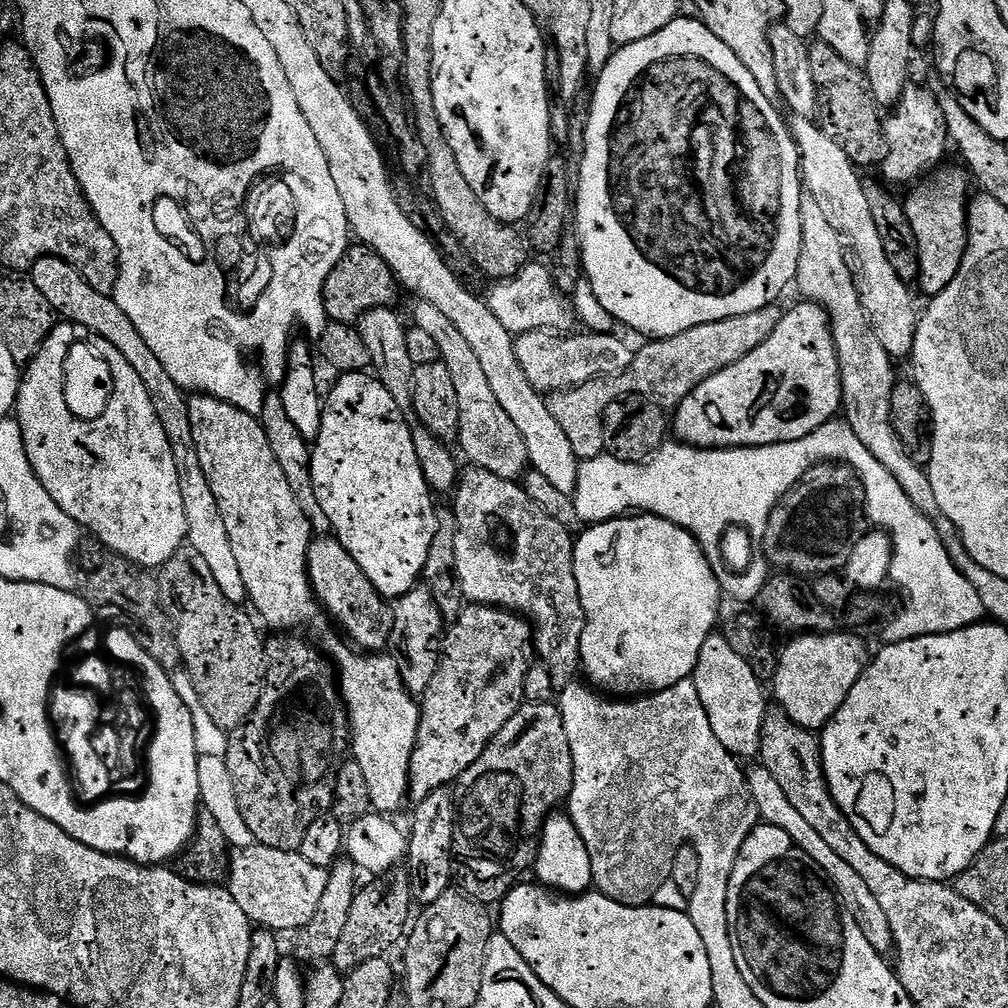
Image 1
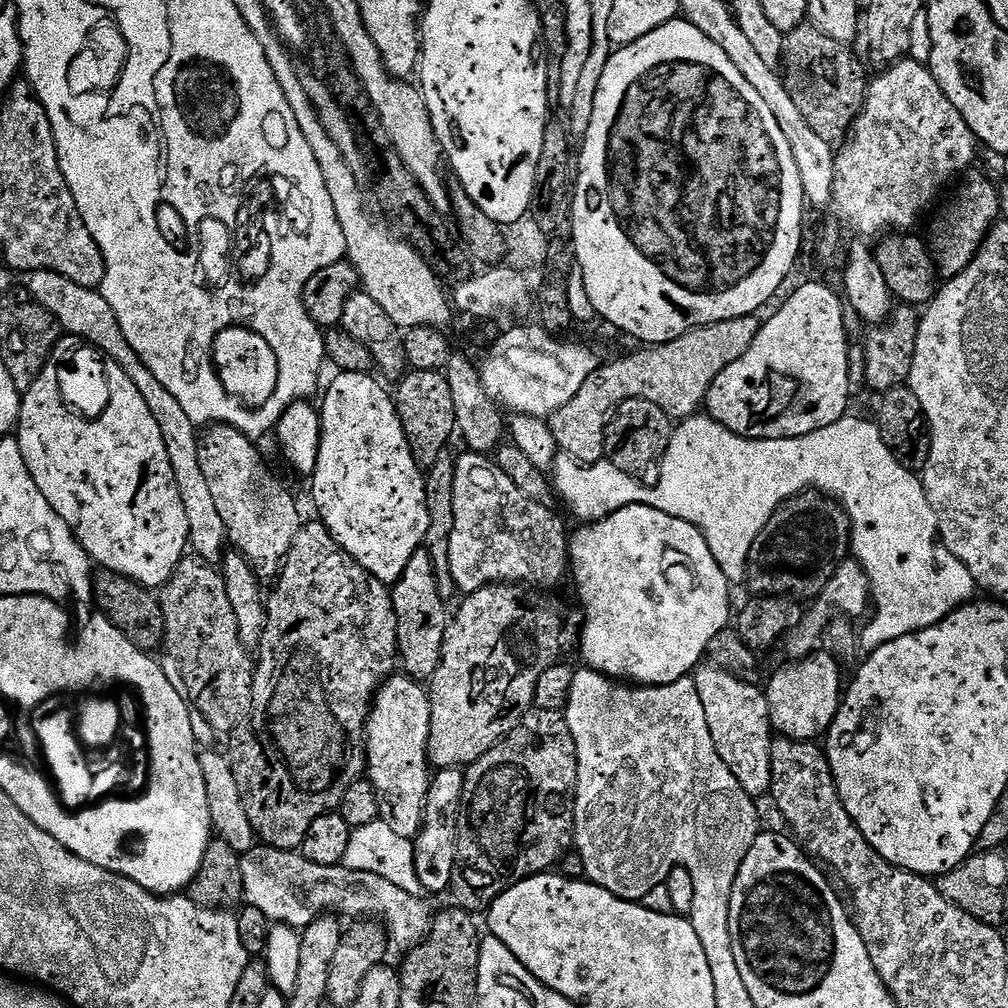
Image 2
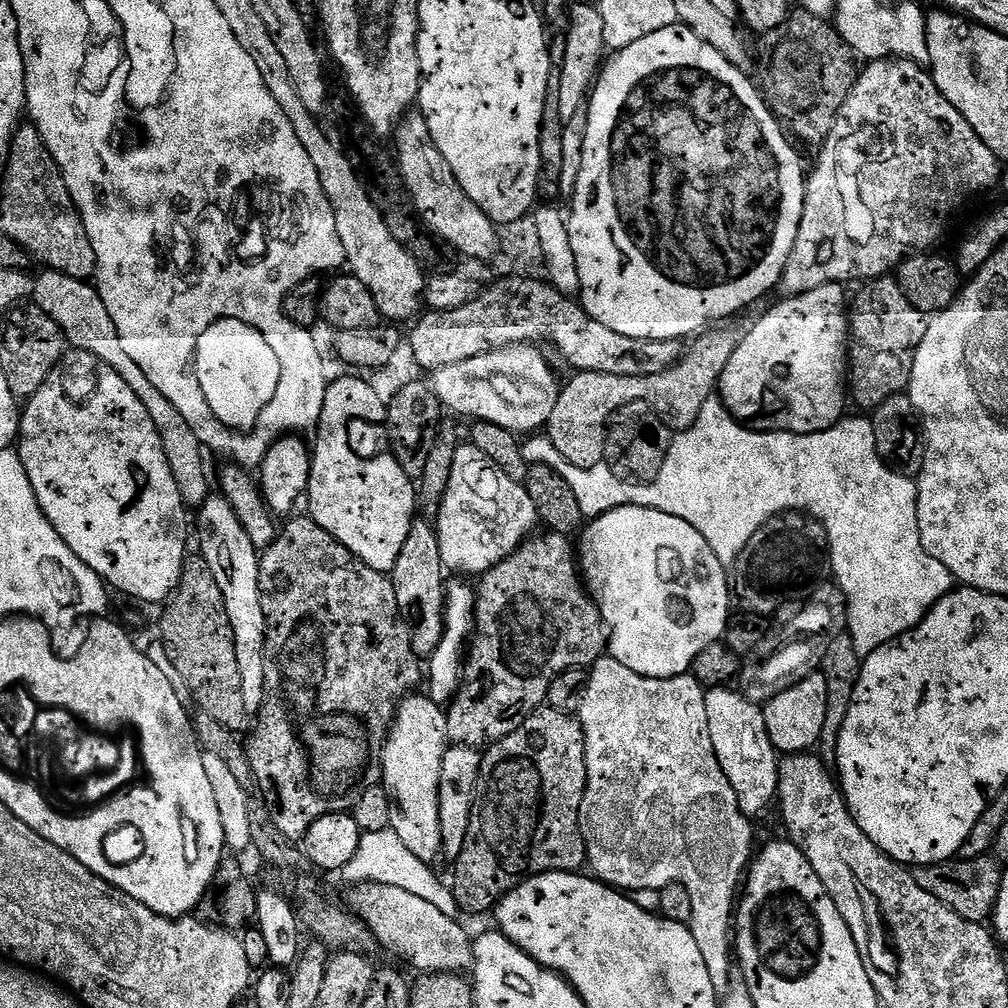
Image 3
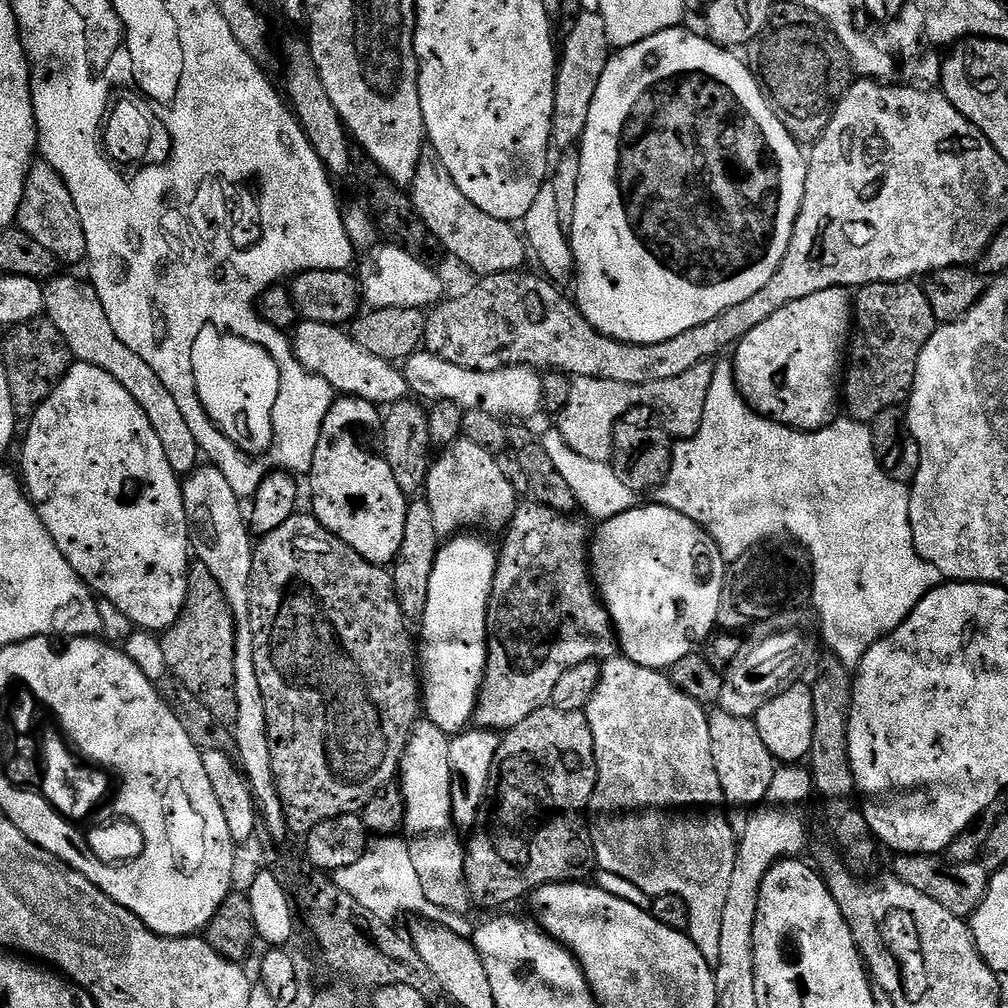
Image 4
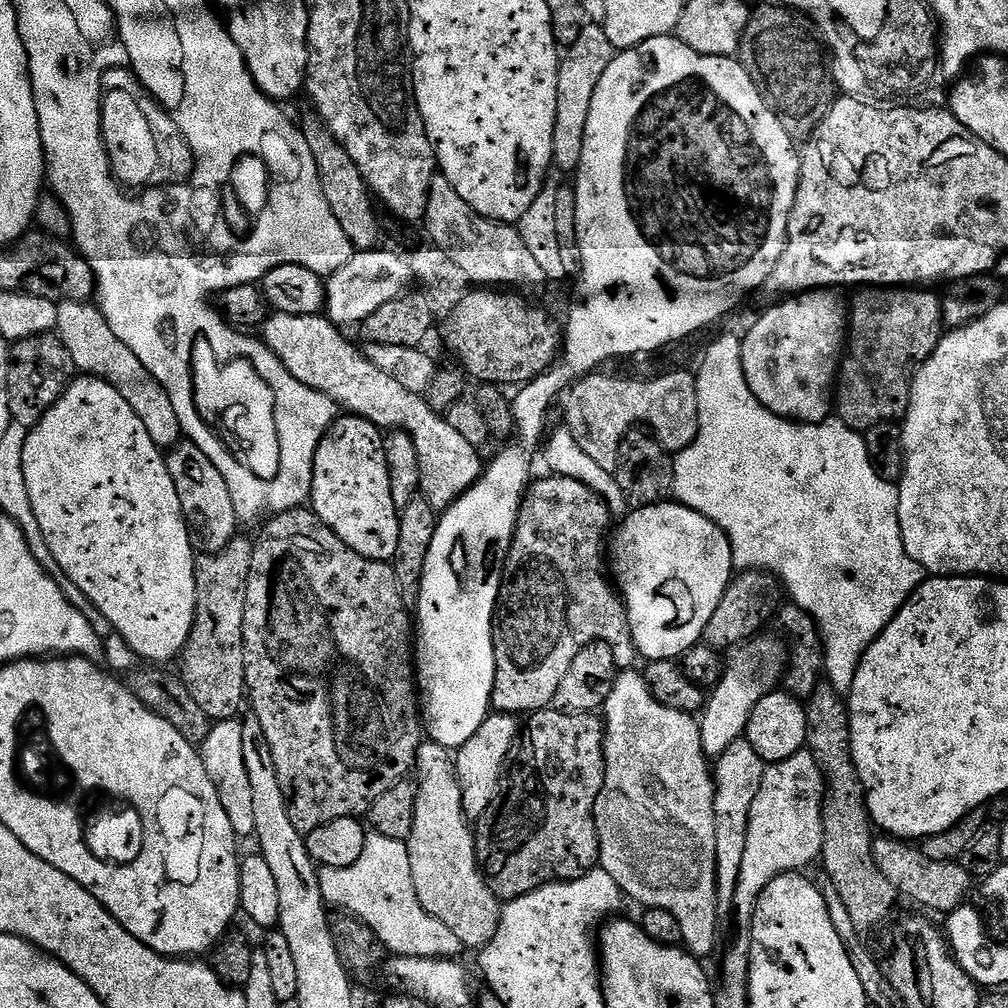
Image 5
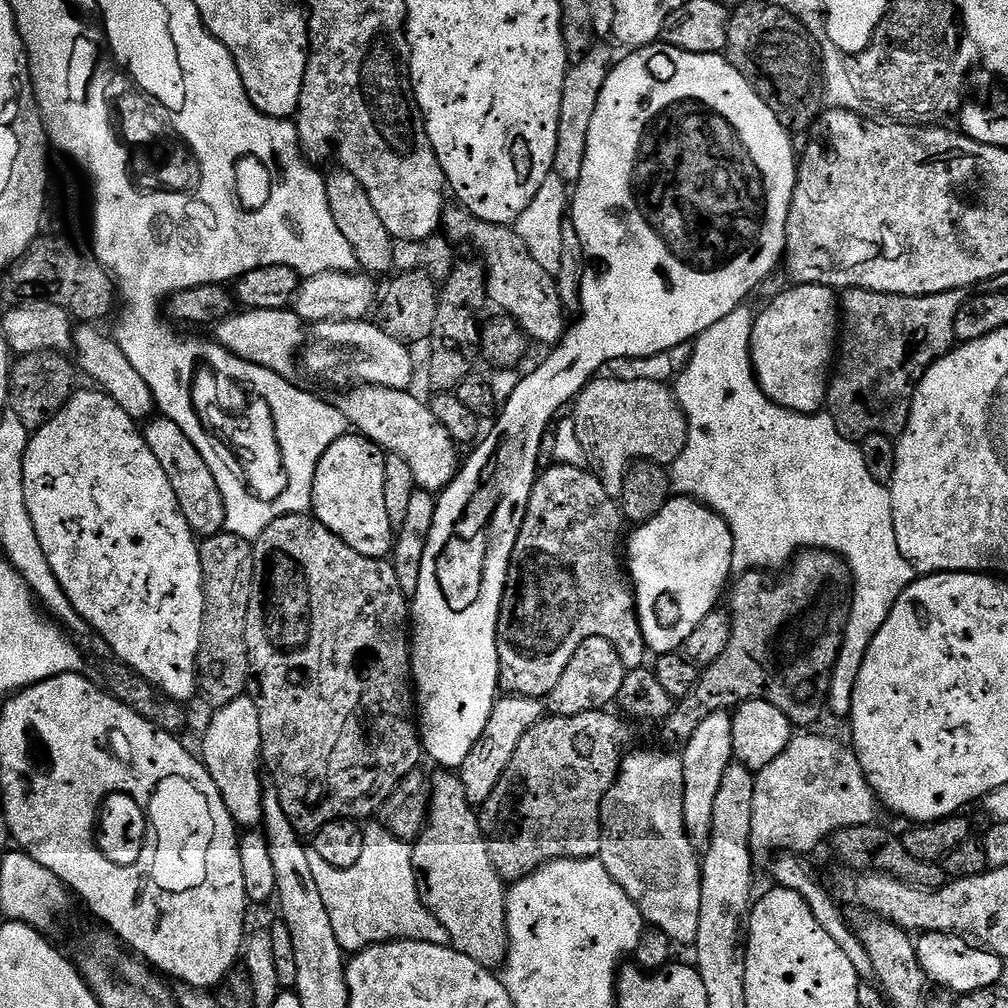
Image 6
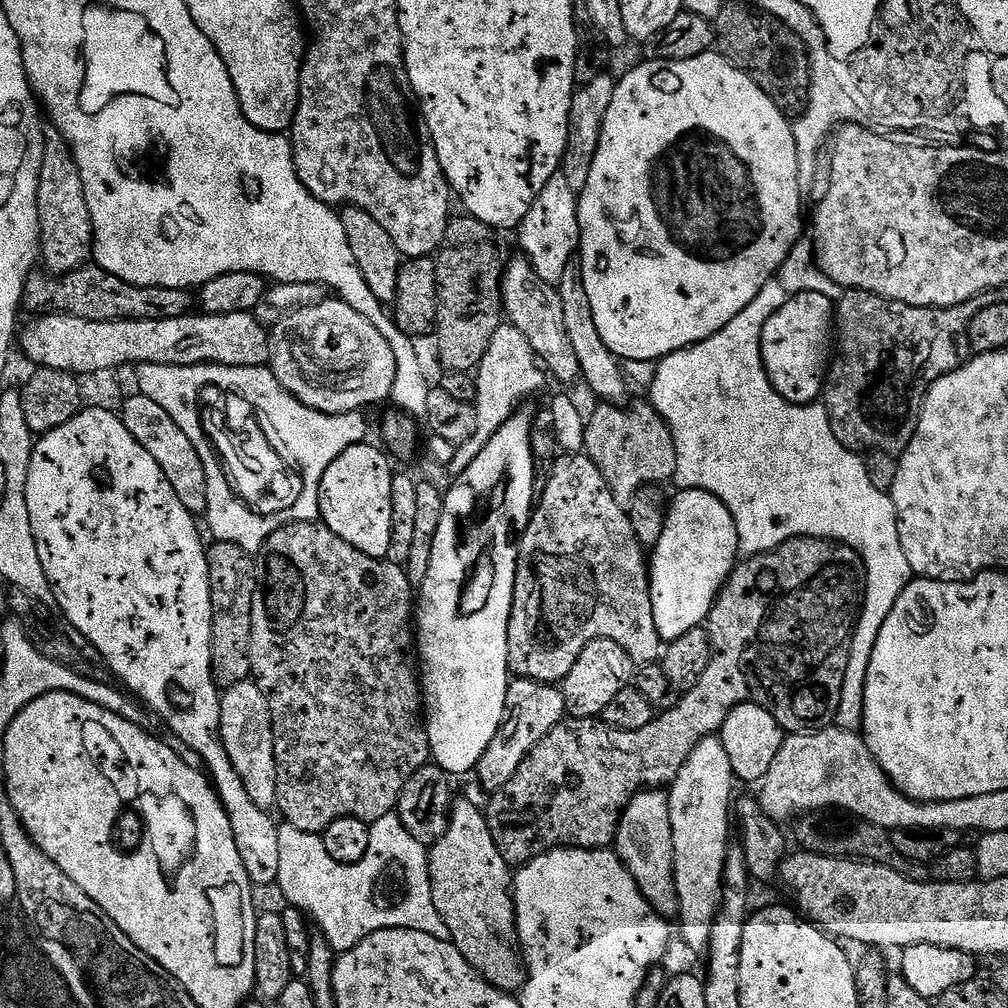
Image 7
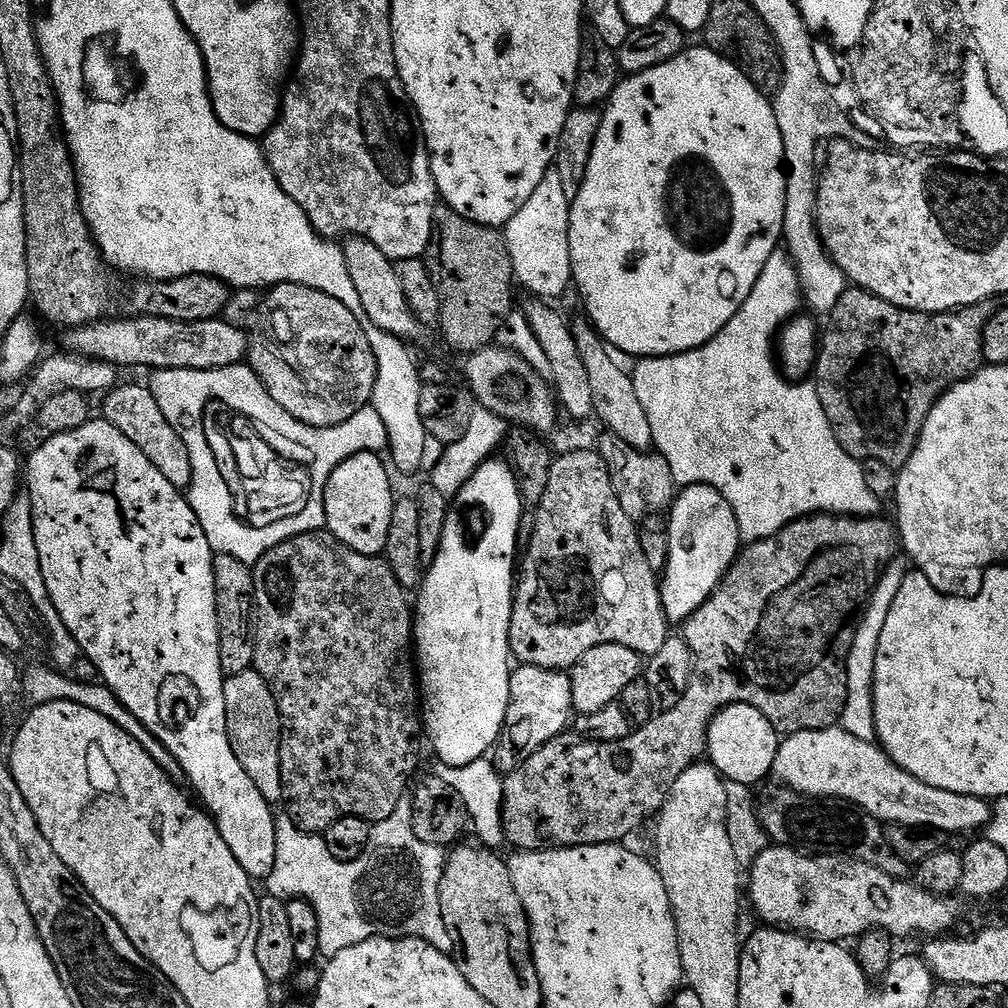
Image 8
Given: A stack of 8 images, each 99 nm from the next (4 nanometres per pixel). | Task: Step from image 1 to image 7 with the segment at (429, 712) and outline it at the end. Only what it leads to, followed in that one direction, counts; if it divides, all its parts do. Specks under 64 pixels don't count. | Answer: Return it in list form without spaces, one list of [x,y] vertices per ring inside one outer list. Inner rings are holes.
[[[564,454],[556,461],[552,473],[542,486],[538,499],[535,501],[532,516],[524,535],[520,537],[520,549],[518,550],[518,562],[516,563],[516,585],[514,586],[514,598],[510,610],[510,622],[508,623],[508,670],[513,677],[522,680],[536,680],[540,684],[559,685],[570,674],[574,662],[578,662],[578,654],[586,650],[591,640],[613,640],[630,654],[633,665],[655,664],[662,656],[662,641],[658,634],[658,626],[654,624],[654,606],[652,605],[652,582],[650,579],[650,564],[646,559],[646,549],[638,542],[634,534],[634,526],[630,522],[627,511],[618,502],[614,502],[614,494],[602,478],[602,470],[594,466],[594,462],[587,454]]]

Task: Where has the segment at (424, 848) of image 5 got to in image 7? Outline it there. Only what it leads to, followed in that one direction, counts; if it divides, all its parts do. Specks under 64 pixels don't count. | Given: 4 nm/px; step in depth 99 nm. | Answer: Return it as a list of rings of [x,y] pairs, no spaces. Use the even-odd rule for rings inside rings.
[[[453,799],[450,826],[437,844],[431,845],[428,854],[430,886],[434,894],[434,906],[446,922],[450,939],[462,958],[470,962],[473,970],[490,986],[509,994],[516,994],[528,981],[528,969],[524,966],[524,953],[520,947],[516,929],[516,902],[512,894],[513,869],[502,858],[494,838],[490,834],[485,809],[472,800]]]

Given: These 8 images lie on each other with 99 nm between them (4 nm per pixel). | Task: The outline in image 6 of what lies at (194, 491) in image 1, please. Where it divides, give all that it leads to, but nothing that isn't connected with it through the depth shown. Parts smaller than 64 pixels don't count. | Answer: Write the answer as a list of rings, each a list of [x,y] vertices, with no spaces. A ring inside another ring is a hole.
[[[84,322],[75,329],[74,353],[76,352],[76,356],[74,355],[74,360],[79,371],[83,375],[85,372],[96,383],[93,385],[99,386],[107,392],[110,398],[114,398],[114,402],[118,402],[118,406],[122,406],[122,410],[126,410],[126,414],[130,414],[132,420],[147,422],[153,419],[157,406],[154,394],[150,394],[150,386],[146,386],[146,382],[139,377],[138,370],[134,370],[134,366],[130,366],[126,354],[122,354],[115,339],[109,333],[107,336],[106,333],[99,332],[96,328],[99,327]]]

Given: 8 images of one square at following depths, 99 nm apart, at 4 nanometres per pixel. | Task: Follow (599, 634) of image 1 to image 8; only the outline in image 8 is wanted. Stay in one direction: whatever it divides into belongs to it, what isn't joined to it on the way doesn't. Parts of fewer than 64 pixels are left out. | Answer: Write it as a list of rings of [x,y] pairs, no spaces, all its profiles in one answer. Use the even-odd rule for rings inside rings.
[[[695,484],[683,489],[670,509],[667,522],[670,534],[670,554],[668,565],[662,573],[660,597],[669,621],[683,622],[689,620],[712,597],[712,591],[718,587],[728,569],[735,564],[736,557],[740,555],[742,541],[738,530],[738,518],[734,518],[734,510],[730,510],[730,502],[726,502],[726,498],[722,498],[722,494],[718,494],[718,490],[710,486]]]

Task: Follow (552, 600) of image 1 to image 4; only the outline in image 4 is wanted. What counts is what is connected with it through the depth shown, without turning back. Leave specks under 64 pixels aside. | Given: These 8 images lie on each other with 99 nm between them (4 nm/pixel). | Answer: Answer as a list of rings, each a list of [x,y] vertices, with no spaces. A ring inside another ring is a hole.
[[[466,439],[456,440],[441,456],[433,459],[428,469],[426,499],[430,510],[434,510],[434,530],[441,538],[451,538],[465,530],[484,530],[480,528],[507,529],[508,523],[516,513],[518,497],[516,488],[508,481],[506,473],[500,469],[500,464],[493,453],[482,450],[482,446],[474,446],[474,442]]]

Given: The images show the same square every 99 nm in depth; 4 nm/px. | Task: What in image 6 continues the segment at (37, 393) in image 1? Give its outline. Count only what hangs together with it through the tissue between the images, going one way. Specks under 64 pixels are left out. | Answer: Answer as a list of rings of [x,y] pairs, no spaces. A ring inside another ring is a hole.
[[[92,390],[96,392],[80,391],[73,391],[72,396],[66,402],[66,406],[62,406],[62,410],[58,410],[58,414],[54,414],[54,418],[50,418],[50,422],[46,422],[41,428],[37,428],[31,433],[28,449],[26,450],[26,458],[24,459],[26,510],[30,510],[30,522],[34,522],[34,530],[38,534],[38,543],[42,545],[42,550],[46,553],[46,562],[50,562],[50,570],[54,570],[54,578],[58,578],[58,582],[62,586],[66,598],[70,598],[74,610],[78,610],[78,614],[96,631],[97,636],[101,636],[109,643],[113,657],[126,667],[132,668],[142,678],[148,679],[154,688],[159,689],[171,699],[187,702],[186,700],[190,699],[194,694],[197,695],[198,692],[198,669],[196,663],[200,657],[200,643],[202,642],[202,634],[204,633],[204,575],[202,574],[202,566],[200,565],[200,549],[197,537],[186,522],[186,518],[178,506],[178,498],[174,494],[174,486],[170,486],[170,478],[166,478],[166,470],[162,470],[162,465],[158,462],[158,458],[154,458],[154,453],[150,451],[150,446],[146,446],[146,438],[144,437],[141,425],[137,421],[132,420],[130,414],[126,414],[126,410],[122,410],[122,406],[118,406],[118,402],[114,402],[114,398],[110,398],[107,392],[103,390]]]

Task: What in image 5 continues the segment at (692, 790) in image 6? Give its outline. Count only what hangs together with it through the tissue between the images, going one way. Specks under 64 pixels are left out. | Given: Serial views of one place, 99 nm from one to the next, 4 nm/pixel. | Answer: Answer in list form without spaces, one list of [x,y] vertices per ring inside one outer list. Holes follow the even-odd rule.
[[[749,639],[739,649],[741,652],[732,661],[730,659],[727,661],[724,677],[716,683],[715,688],[711,689],[710,695],[707,697],[698,723],[704,753],[710,758],[721,756],[726,750],[726,746],[730,746],[747,733],[750,714],[754,710],[754,706],[758,706],[758,702],[762,702],[765,694],[773,691],[779,685],[776,683],[779,680],[781,683],[782,677],[785,675],[786,661],[790,656],[785,641],[783,639],[780,639],[781,641],[760,639]]]

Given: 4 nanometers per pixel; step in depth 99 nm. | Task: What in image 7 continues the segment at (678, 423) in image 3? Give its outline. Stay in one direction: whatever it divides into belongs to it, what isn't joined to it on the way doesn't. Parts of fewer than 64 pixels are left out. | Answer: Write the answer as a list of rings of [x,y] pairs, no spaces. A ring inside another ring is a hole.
[[[601,403],[583,425],[584,452],[602,470],[602,478],[614,494],[614,502],[627,509],[628,503],[648,484],[664,486],[675,477],[678,454],[672,431],[651,403],[636,404],[633,408],[619,404]]]

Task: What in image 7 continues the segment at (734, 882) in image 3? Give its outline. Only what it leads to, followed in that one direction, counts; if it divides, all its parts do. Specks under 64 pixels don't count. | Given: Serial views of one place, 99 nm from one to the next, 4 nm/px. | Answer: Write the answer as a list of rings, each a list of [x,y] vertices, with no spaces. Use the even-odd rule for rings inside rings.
[[[645,790],[639,792],[624,808],[620,816],[620,825],[616,831],[614,851],[620,861],[630,870],[630,878],[638,882],[638,890],[648,900],[649,906],[661,916],[672,918],[680,911],[674,882],[674,830],[670,830],[670,806],[668,792],[664,790]]]

